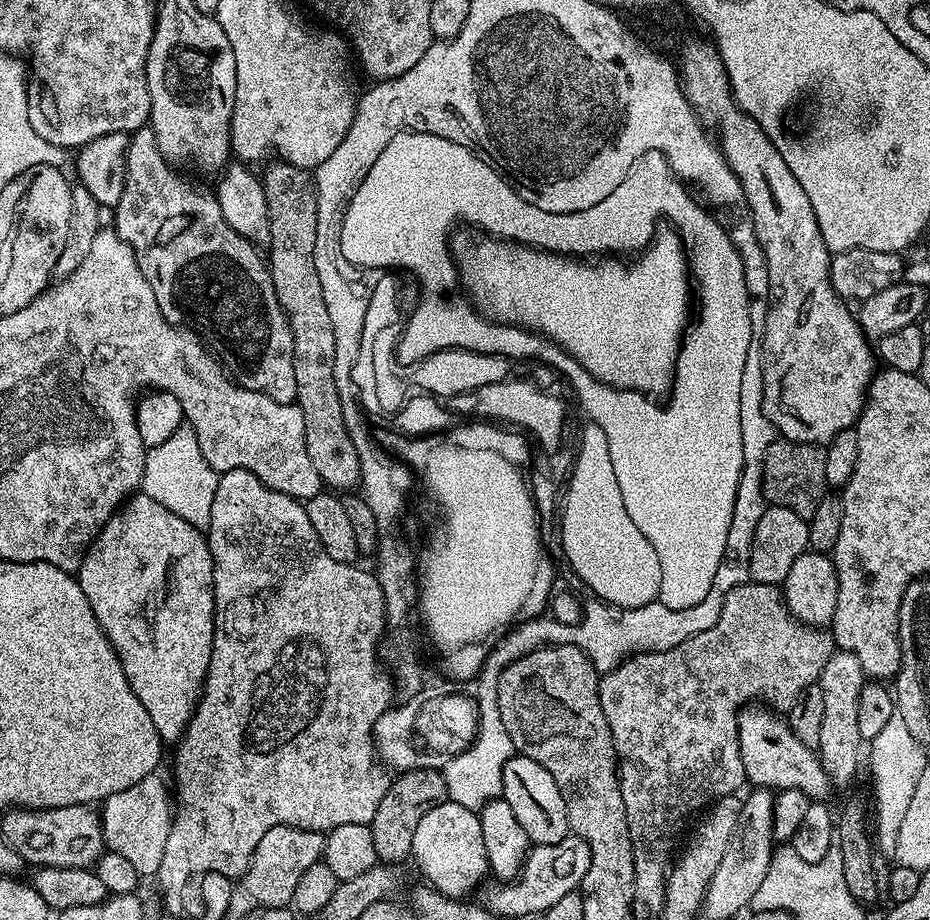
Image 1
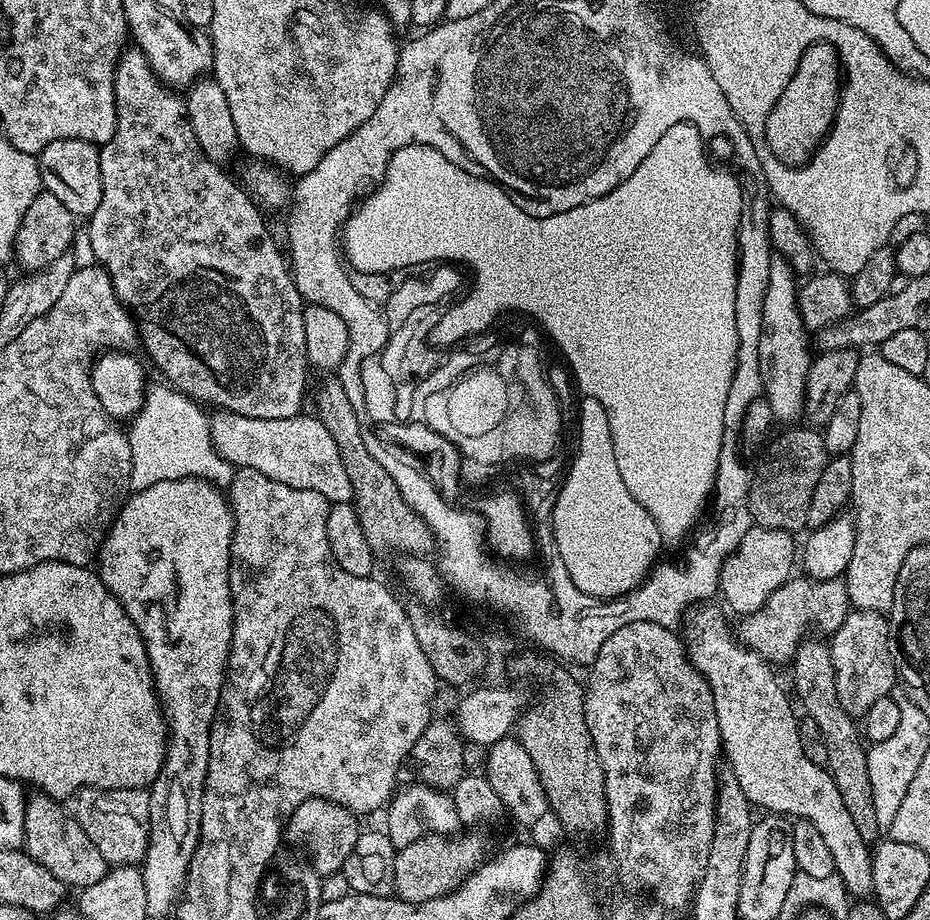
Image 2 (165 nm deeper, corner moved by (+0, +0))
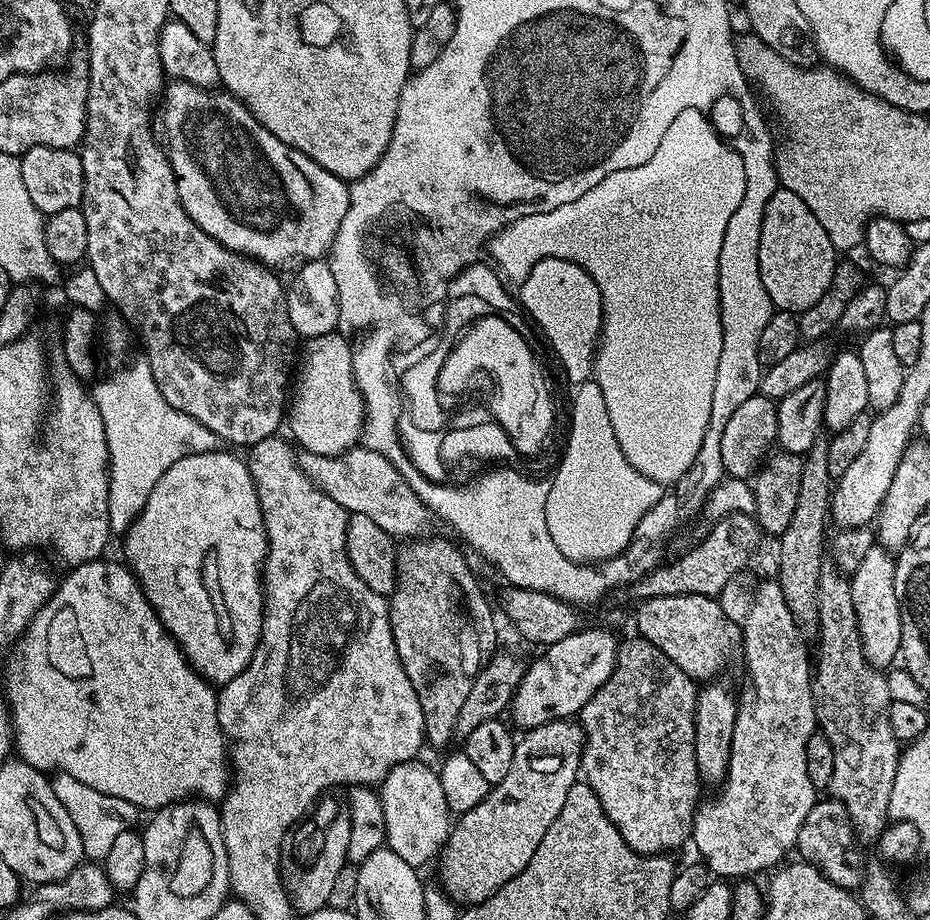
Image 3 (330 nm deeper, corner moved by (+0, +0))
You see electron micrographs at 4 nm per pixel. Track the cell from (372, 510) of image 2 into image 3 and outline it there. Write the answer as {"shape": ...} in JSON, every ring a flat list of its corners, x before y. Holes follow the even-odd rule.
{"shape":[[409,539,405,543,408,545,397,551,396,588,392,591,388,606,394,646,406,670,406,678,410,678,410,686,414,686,414,694,418,694,424,719,424,739,429,749,444,748,453,740,462,702,466,702,476,675,497,651,496,616,467,558,450,541,432,539]]}

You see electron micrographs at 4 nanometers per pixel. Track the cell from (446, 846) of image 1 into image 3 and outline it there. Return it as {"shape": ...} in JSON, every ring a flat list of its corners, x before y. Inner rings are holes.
{"shape":[[419,759,407,760,378,785,382,811,386,813,386,846,407,864,421,866,427,860,435,861,441,848,448,841,450,813,446,806,446,794,442,794,439,771]]}

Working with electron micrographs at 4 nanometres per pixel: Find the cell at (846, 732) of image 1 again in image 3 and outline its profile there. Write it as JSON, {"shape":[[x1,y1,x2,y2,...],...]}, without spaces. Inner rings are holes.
{"shape":[[874,546,866,558,862,558,858,570,850,574,854,614,858,618,858,630,866,658,875,668,884,670,897,659,902,642,902,618,898,594,894,590,896,562,887,548]]}

